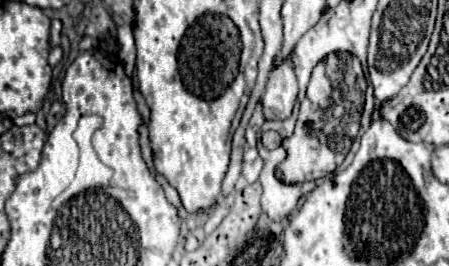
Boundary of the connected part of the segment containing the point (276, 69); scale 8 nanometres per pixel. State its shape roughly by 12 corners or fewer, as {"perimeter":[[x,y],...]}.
{"perimeter":[[289,60],[275,62],[261,100],[265,118],[285,120],[297,100]]}

